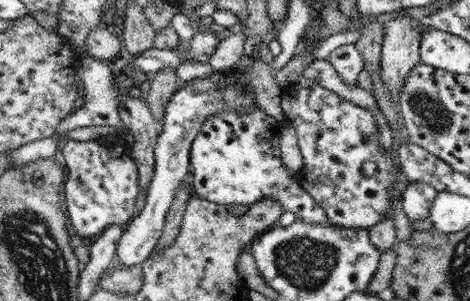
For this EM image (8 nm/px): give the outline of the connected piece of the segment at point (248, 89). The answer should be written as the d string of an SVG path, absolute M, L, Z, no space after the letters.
M242 57L239 66L228 73L213 71L212 75L206 79L182 83L180 89L166 103L161 124L162 132L157 137L154 148L155 169L147 189L146 205L142 211L137 213L132 222L124 226L116 248L116 259L114 259L114 262L118 261L118 265L122 265L122 267L141 265L154 251L156 243L163 235L165 218L168 209L172 206L176 191L189 174L190 151L194 138L202 128L202 122L208 116L218 114L226 108L242 106L244 110L248 110L248 108L254 108L254 104L258 105L254 89L252 89L252 85L248 85L250 81L245 79L250 77L250 75L246 75L248 73L247 58L249 57Z

